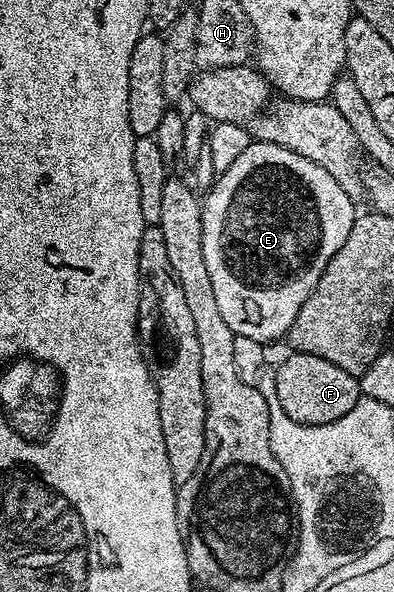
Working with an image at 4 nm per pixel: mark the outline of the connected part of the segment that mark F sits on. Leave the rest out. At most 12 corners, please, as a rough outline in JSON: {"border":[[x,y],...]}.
{"border":[[307,353],[277,368],[278,409],[326,426],[362,401],[360,379]]}

